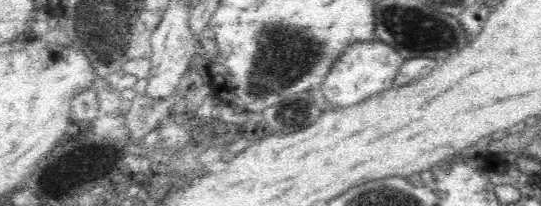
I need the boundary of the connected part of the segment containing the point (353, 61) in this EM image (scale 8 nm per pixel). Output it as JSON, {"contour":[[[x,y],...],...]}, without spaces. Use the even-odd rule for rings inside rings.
{"contour":[[[378,40],[356,42],[350,46],[350,50],[344,50],[344,54],[332,66],[319,90],[330,106],[338,106],[338,108],[354,106],[382,90],[392,88],[392,82],[402,66],[402,60],[404,58],[398,56],[398,52],[392,48],[392,45],[385,42]]]}

